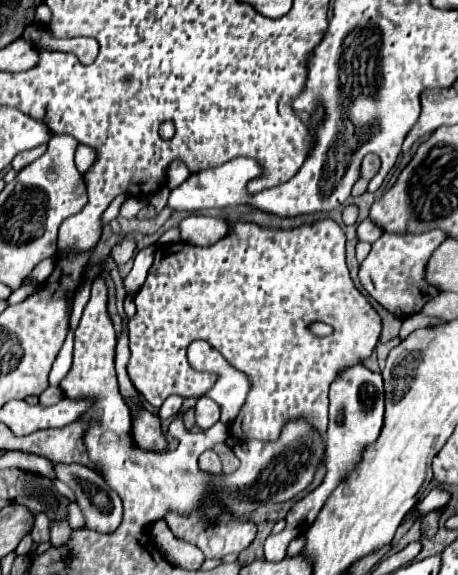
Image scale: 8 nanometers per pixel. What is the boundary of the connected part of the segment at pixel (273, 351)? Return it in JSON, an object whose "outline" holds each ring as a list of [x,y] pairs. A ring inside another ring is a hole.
{"outline":[[[321,220],[313,226],[301,226],[297,230],[267,230],[267,228],[259,228],[257,224],[235,224],[235,230],[233,234],[227,234],[223,240],[211,244],[211,246],[205,246],[205,248],[199,248],[199,246],[191,246],[191,244],[157,244],[155,248],[155,262],[149,270],[149,276],[145,280],[145,284],[141,286],[137,298],[135,298],[135,306],[137,306],[137,312],[135,316],[129,318],[129,350],[131,350],[131,358],[127,362],[127,374],[129,374],[129,380],[131,384],[137,388],[137,392],[145,398],[145,402],[149,402],[151,406],[155,408],[161,408],[163,400],[171,394],[177,394],[181,398],[201,398],[207,394],[207,390],[211,390],[211,386],[217,382],[217,374],[213,372],[199,372],[199,370],[193,370],[187,362],[187,348],[191,342],[195,340],[205,340],[209,342],[213,348],[217,348],[221,352],[223,358],[227,358],[227,362],[243,372],[247,378],[249,378],[249,394],[247,394],[247,400],[239,412],[239,416],[235,418],[233,422],[233,434],[231,438],[235,442],[247,442],[247,440],[261,440],[261,442],[273,442],[275,438],[279,438],[281,434],[281,428],[285,426],[287,420],[291,418],[307,418],[311,424],[315,424],[315,428],[325,434],[325,430],[328,427],[328,392],[329,384],[333,382],[333,378],[339,374],[341,368],[345,366],[353,366],[353,364],[359,364],[361,360],[369,358],[379,336],[381,336],[381,318],[379,314],[373,310],[371,302],[355,288],[355,284],[351,282],[349,278],[349,270],[347,270],[347,264],[345,264],[345,232],[333,222],[333,220]],[[313,322],[323,322],[323,324],[329,324],[333,326],[333,334],[331,336],[315,336],[309,326]]]}

